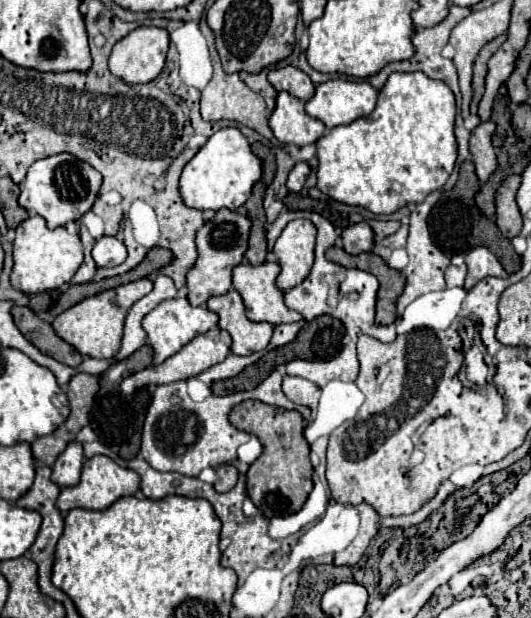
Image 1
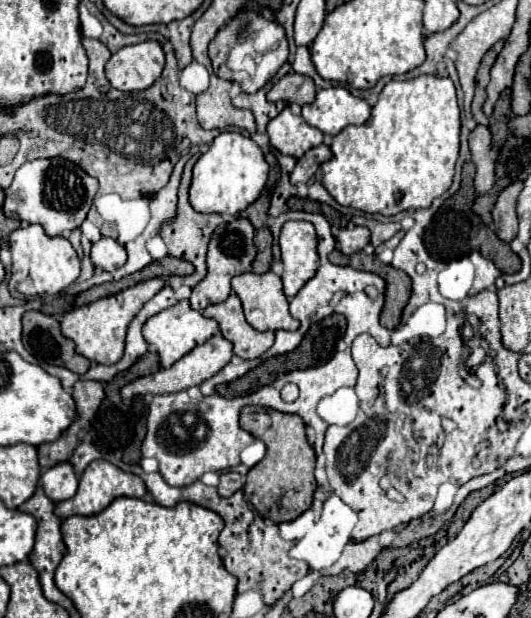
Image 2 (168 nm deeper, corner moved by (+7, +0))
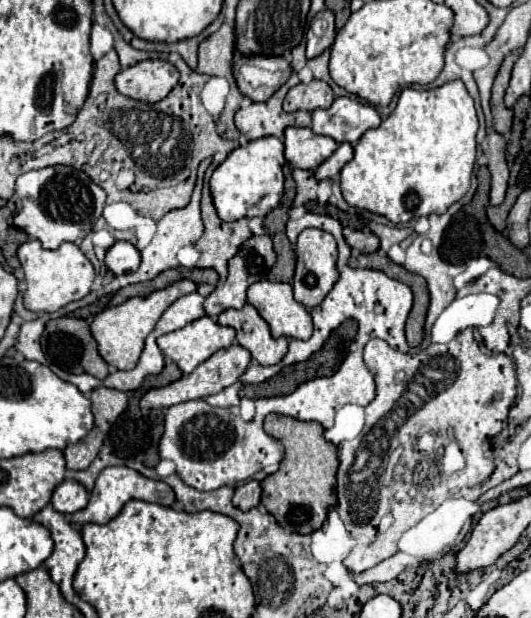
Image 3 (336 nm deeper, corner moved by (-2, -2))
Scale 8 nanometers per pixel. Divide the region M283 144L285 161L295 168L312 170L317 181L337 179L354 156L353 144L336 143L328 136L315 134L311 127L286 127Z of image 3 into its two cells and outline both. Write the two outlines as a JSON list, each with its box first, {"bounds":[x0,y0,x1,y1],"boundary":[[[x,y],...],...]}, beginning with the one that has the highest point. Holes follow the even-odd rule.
[{"bounds":[283,126,339,171],"boundary":[[[296,126],[284,129],[283,144],[285,161],[290,162],[292,167],[312,171],[339,146],[339,143],[328,136],[315,134],[311,127]]]},{"bounds":[314,142,353,180],"boundary":[[[349,142],[339,143],[338,149],[314,169],[315,180],[337,179],[342,168],[352,160],[353,156],[353,144]]]}]

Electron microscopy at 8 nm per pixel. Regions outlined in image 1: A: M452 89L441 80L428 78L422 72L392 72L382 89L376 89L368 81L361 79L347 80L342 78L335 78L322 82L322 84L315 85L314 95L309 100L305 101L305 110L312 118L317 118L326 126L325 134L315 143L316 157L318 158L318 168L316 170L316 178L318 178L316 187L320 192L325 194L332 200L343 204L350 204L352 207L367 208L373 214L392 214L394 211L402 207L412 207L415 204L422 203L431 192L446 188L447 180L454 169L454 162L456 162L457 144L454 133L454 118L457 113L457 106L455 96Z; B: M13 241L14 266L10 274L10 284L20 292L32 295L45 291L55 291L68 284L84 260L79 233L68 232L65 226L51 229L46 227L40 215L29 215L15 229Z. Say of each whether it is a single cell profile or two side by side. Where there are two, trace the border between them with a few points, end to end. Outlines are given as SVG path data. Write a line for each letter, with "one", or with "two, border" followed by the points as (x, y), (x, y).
A: two, border (379, 89), (375, 106), (370, 113), (326, 130)
B: one

